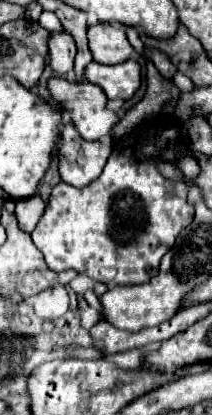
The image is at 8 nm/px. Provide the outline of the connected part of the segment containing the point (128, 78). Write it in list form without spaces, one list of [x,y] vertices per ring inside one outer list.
[[[135,58],[115,64],[115,66],[91,62],[91,66],[87,66],[85,70],[85,78],[101,86],[107,98],[111,100],[113,98],[131,100],[141,86],[141,66]]]

